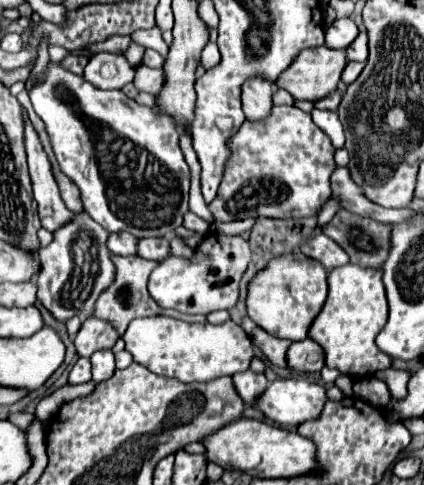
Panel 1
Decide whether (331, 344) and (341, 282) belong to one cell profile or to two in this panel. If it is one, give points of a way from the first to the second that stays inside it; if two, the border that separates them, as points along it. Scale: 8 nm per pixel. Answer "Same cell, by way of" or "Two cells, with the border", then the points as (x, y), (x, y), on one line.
Same cell, by way of (339, 314)

